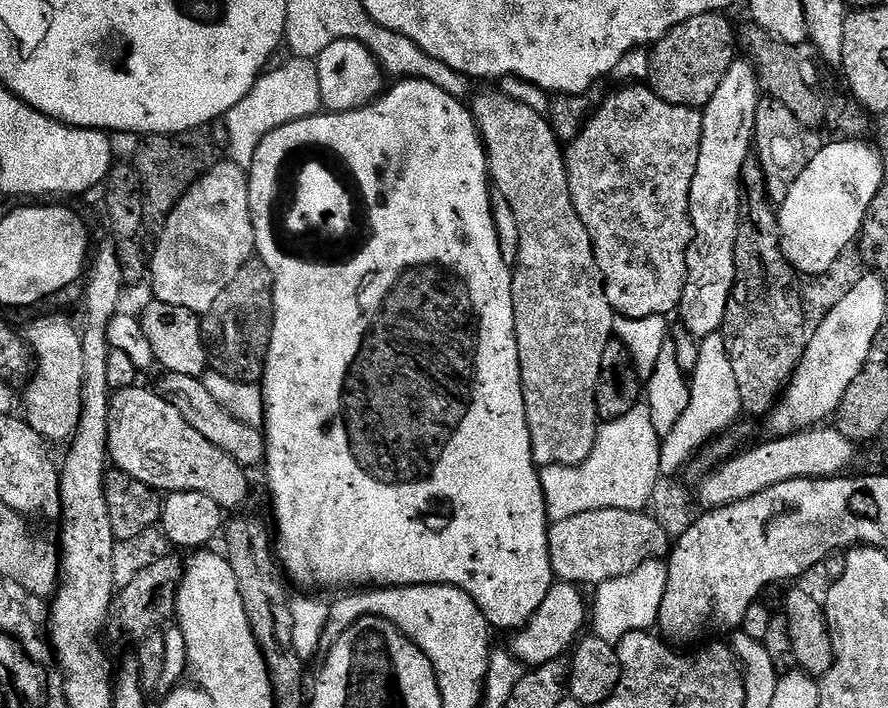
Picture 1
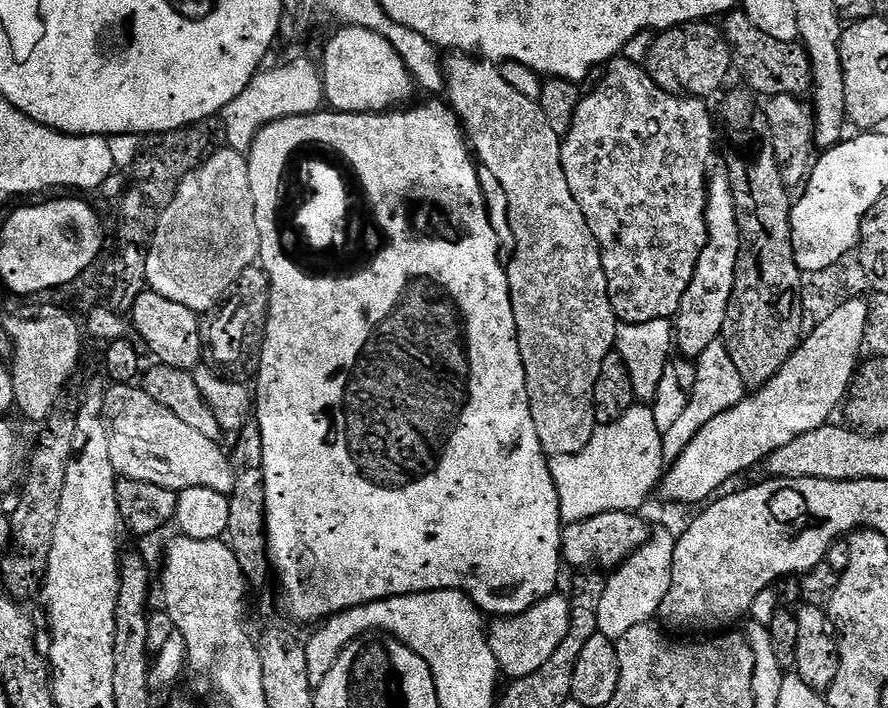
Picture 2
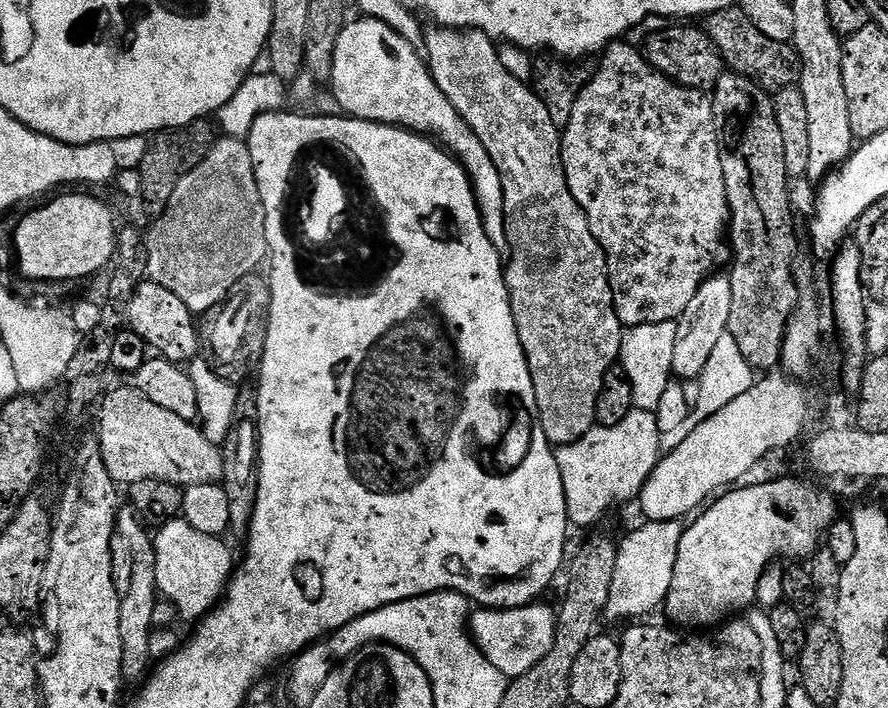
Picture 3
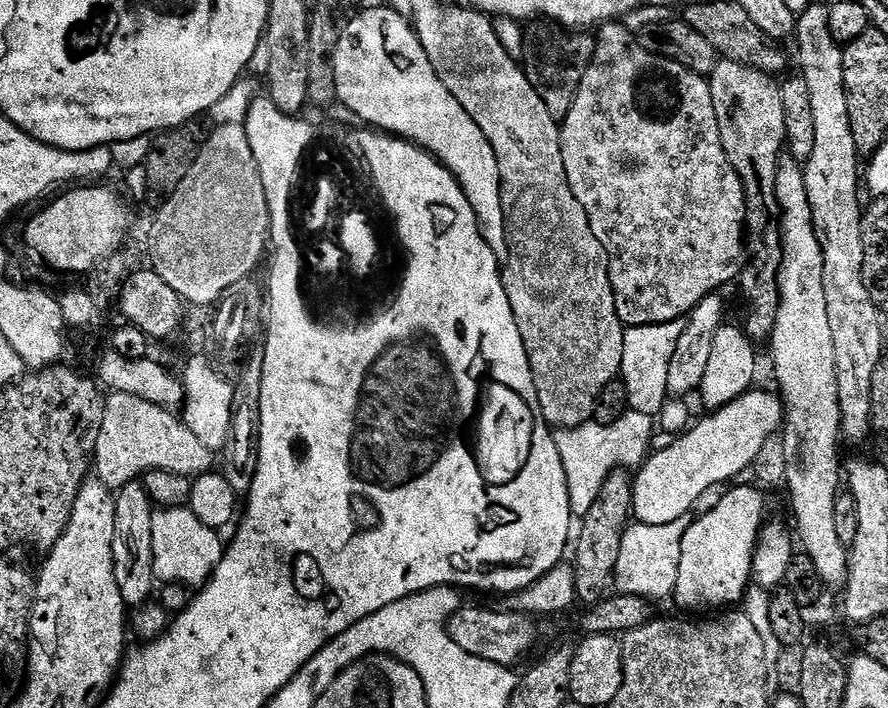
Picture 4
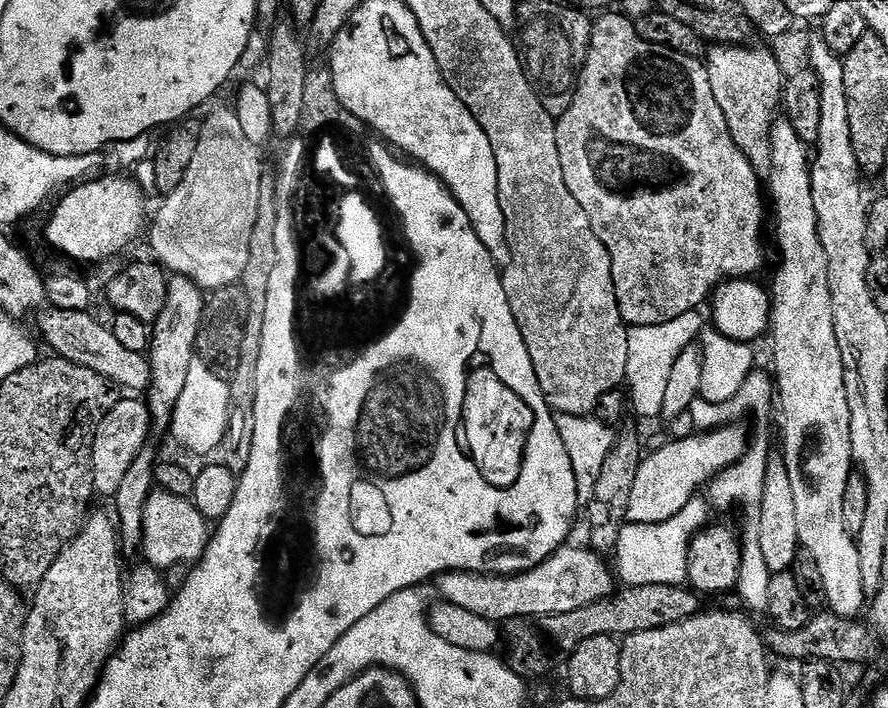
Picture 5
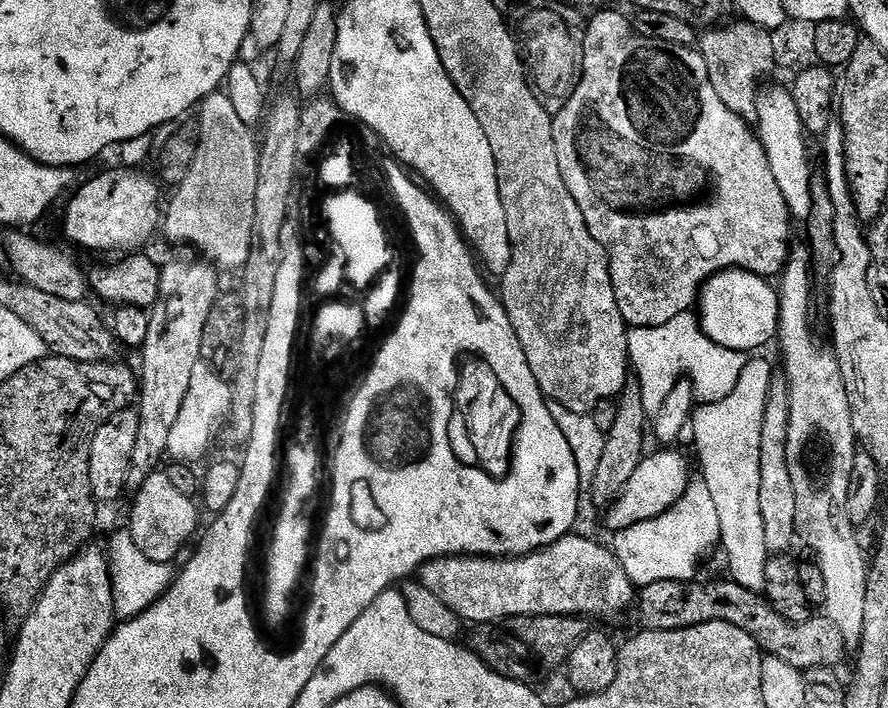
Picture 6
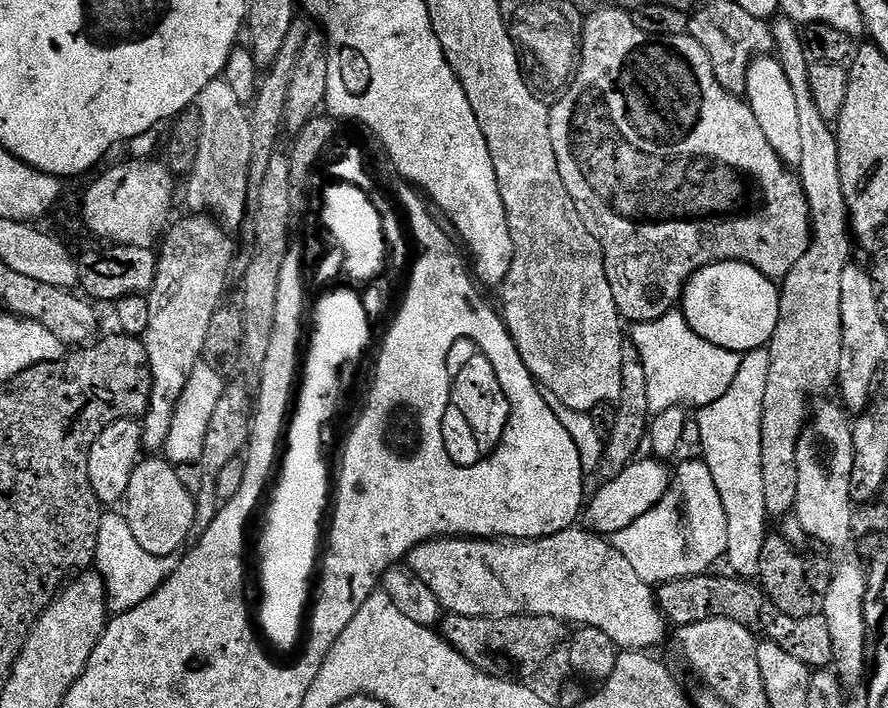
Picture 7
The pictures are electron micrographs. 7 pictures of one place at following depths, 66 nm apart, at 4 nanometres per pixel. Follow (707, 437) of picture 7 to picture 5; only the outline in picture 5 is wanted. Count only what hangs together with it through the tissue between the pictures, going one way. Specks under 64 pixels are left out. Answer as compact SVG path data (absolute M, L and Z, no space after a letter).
M753 370L748 375L746 382L742 382L738 394L726 402L706 402L703 398L696 400L692 404L691 412L678 414L678 418L667 421L668 436L673 440L684 440L693 435L694 429L700 432L711 432L714 428L723 428L727 425L743 421L743 416L752 416L756 423L754 428L754 439L749 443L744 456L738 462L734 462L726 470L722 470L711 480L706 488L706 496L710 501L711 507L732 508L735 504L744 507L744 532L739 533L740 537L740 569L736 579L735 591L740 592L744 599L744 604L749 608L747 611L767 613L768 603L770 602L770 582L773 573L770 571L764 560L761 551L761 541L758 538L759 512L762 502L762 486L766 486L766 466L773 451L772 444L768 441L768 423L774 420L774 380L761 370Z

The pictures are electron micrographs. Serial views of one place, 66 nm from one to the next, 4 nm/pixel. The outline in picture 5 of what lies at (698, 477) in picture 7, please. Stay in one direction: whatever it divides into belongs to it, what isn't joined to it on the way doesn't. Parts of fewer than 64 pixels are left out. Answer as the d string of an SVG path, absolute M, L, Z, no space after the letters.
M697 498L686 502L674 518L661 524L625 523L618 534L618 546L614 553L614 572L621 585L634 586L684 586L688 584L688 548L692 540L709 523L710 504Z

